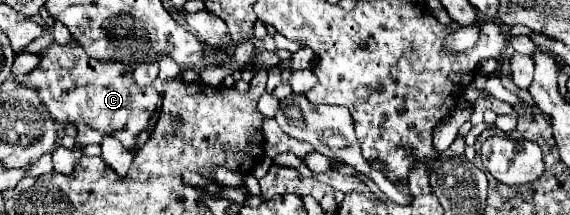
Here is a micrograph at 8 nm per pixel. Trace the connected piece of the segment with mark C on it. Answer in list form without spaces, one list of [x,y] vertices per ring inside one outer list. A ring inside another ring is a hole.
[[[51,44],[45,50],[39,52],[41,54],[41,62],[37,64],[37,68],[31,74],[25,76],[17,76],[17,84],[21,88],[31,88],[39,94],[41,102],[47,106],[50,115],[53,116],[55,124],[61,126],[69,126],[73,124],[77,128],[77,142],[81,142],[81,146],[87,144],[99,144],[101,138],[105,136],[115,136],[121,138],[121,144],[133,144],[133,148],[129,148],[133,154],[137,154],[137,136],[147,130],[147,124],[159,108],[161,103],[161,95],[153,88],[139,88],[133,82],[133,68],[125,66],[125,64],[113,64],[113,62],[97,62],[93,58],[89,58],[85,54],[85,50],[79,44],[71,44],[71,46],[59,46],[59,44]]]

